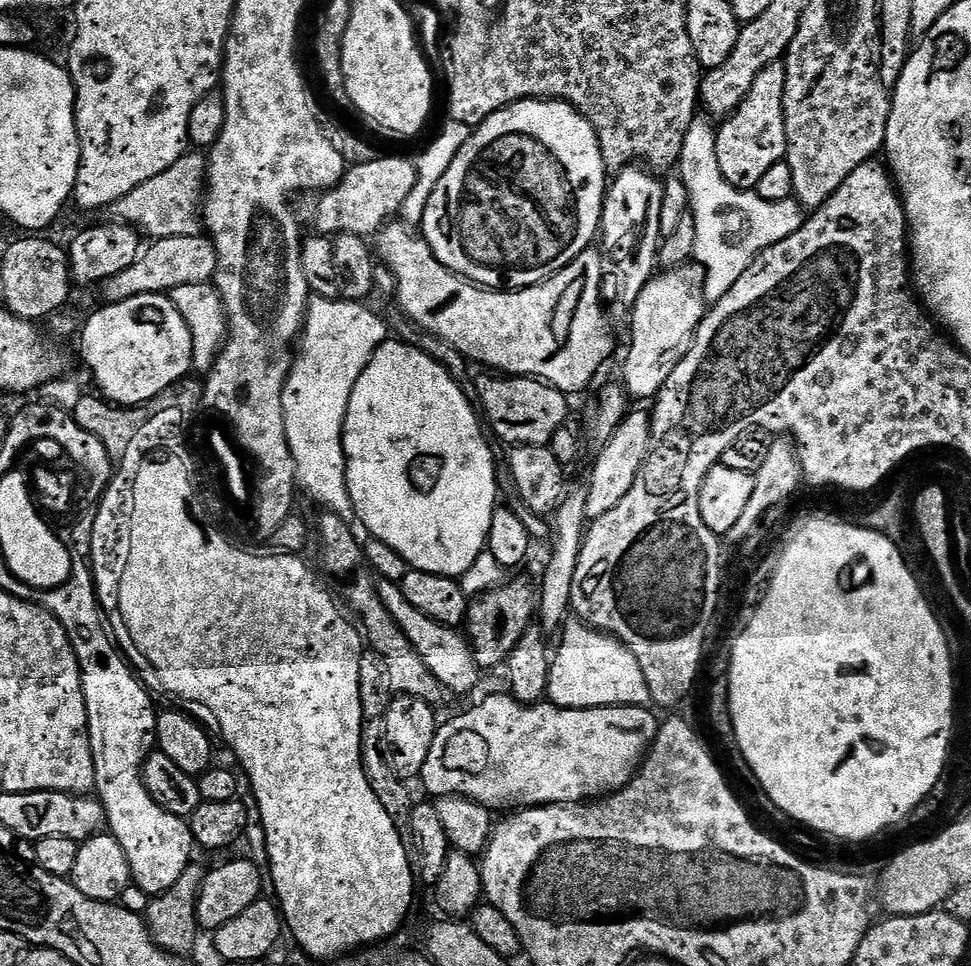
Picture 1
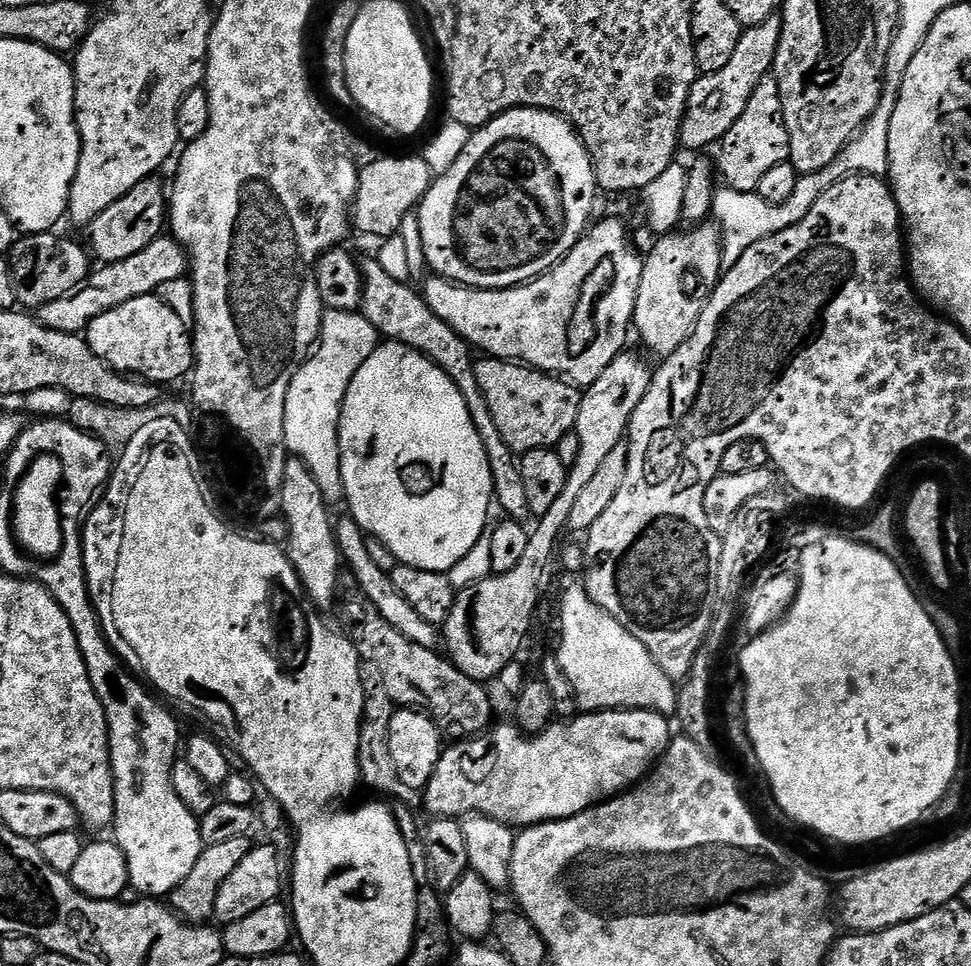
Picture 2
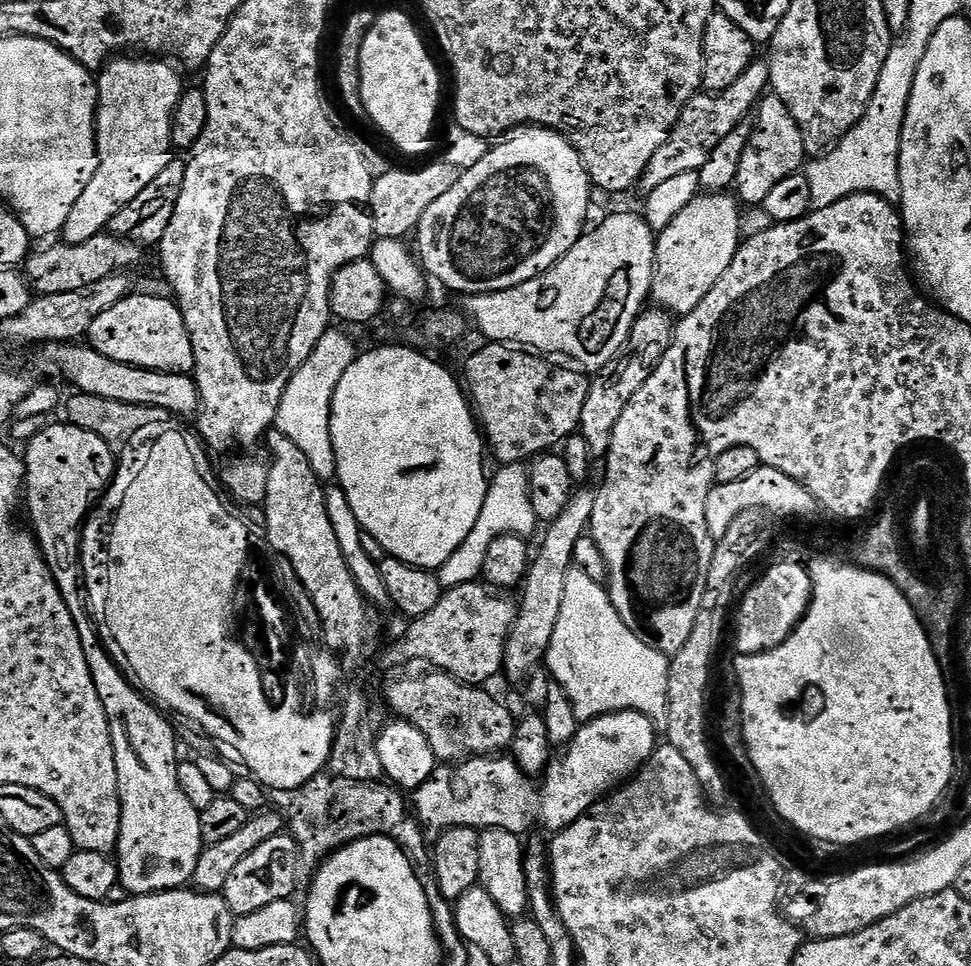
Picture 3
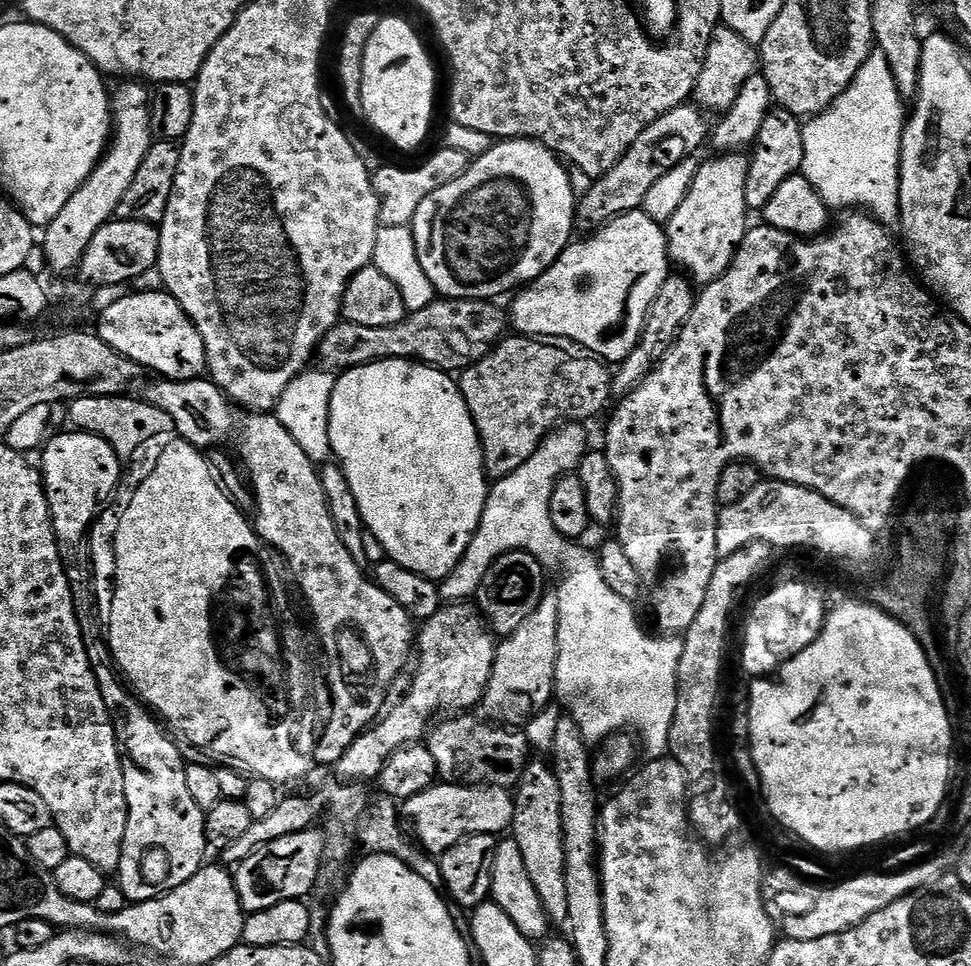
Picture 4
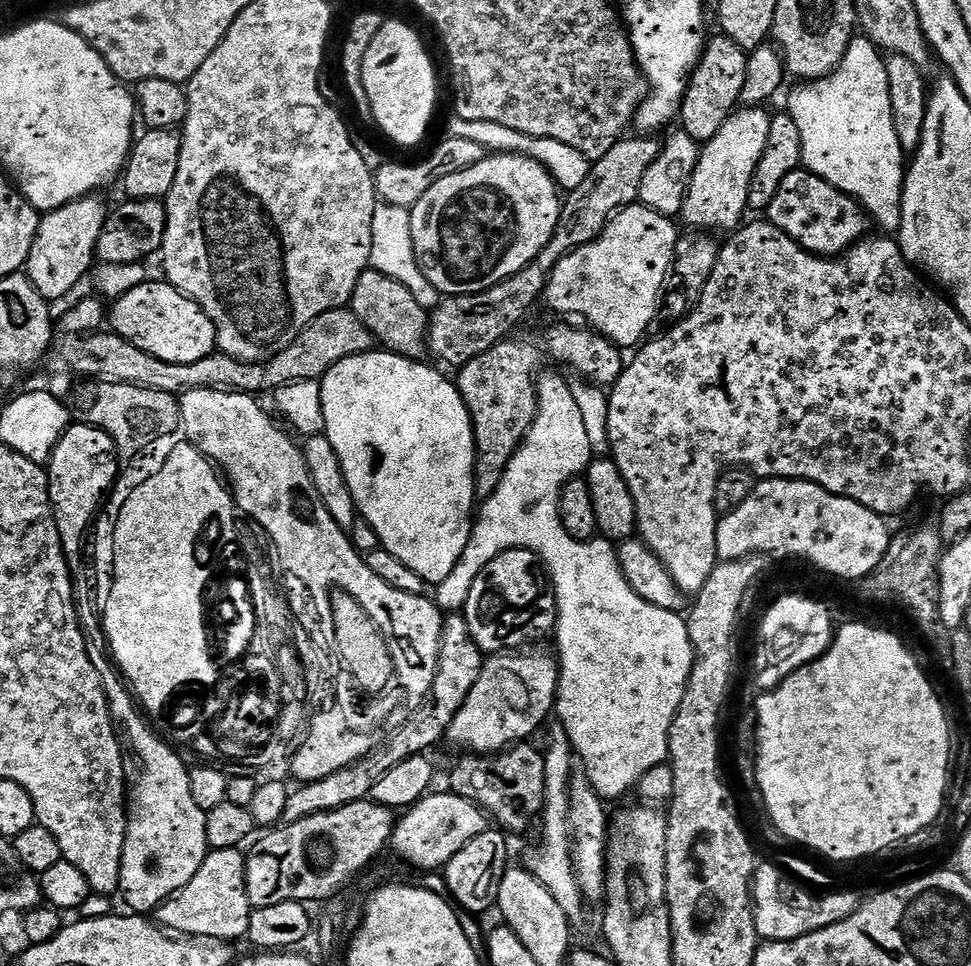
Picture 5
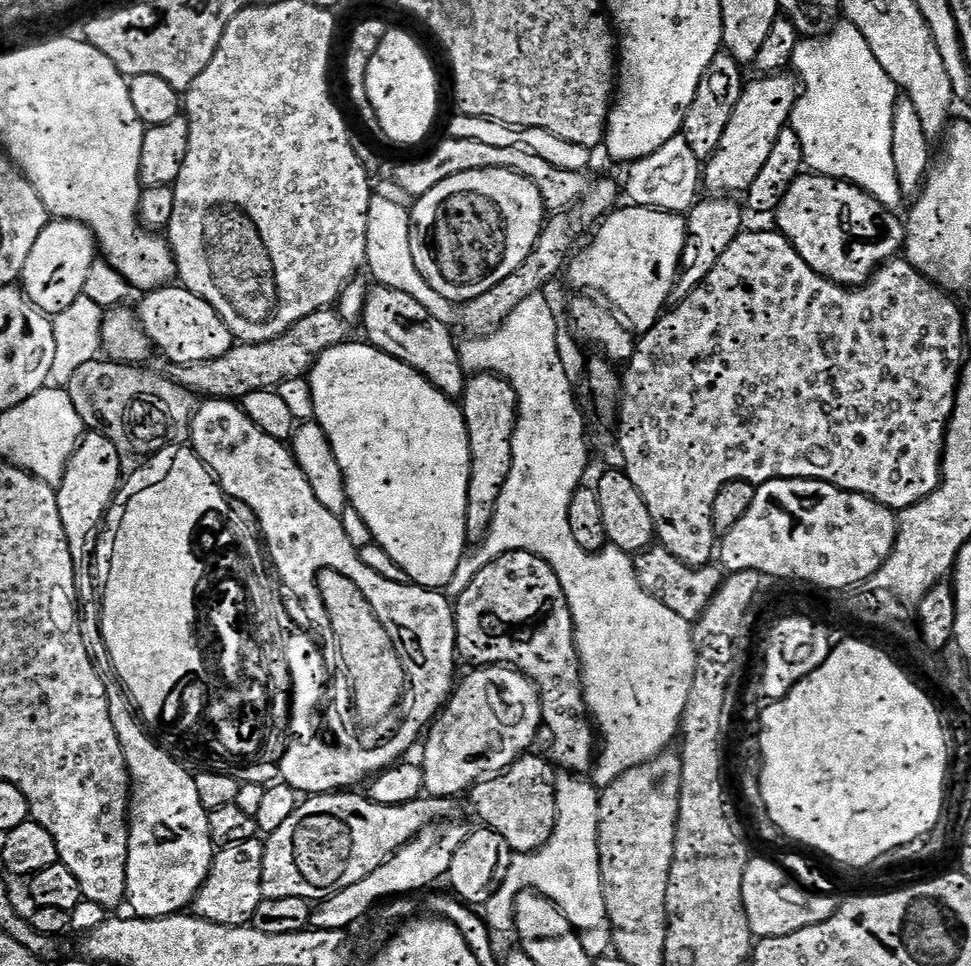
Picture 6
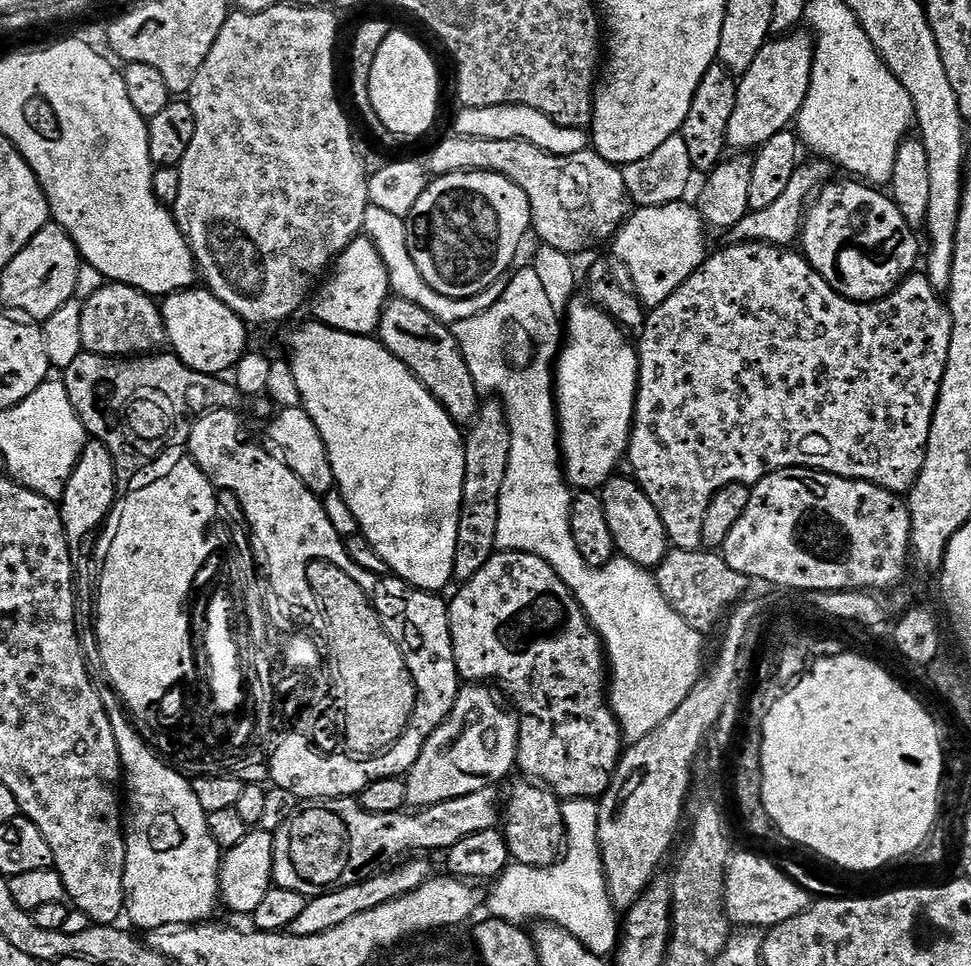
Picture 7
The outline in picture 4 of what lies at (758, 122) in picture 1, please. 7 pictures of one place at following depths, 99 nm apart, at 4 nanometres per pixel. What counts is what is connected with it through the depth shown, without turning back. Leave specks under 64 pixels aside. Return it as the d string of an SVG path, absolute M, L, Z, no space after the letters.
M777 107L768 113L766 122L758 130L750 148L748 173L746 174L746 202L749 209L762 210L774 198L778 186L786 178L797 175L804 166L804 124L801 117L790 114L786 109Z

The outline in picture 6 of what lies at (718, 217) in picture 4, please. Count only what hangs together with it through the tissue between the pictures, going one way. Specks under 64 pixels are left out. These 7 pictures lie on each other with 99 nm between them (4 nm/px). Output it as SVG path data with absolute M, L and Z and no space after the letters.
M764 74L760 80L749 79L744 85L742 94L738 98L738 106L734 106L734 114L730 114L730 123L726 126L726 134L722 134L722 142L718 142L718 150L714 150L712 157L702 168L702 184L712 194L744 194L747 193L750 182L758 178L762 165L774 147L778 134L783 128L789 127L792 112L796 108L798 99L798 80L792 74Z

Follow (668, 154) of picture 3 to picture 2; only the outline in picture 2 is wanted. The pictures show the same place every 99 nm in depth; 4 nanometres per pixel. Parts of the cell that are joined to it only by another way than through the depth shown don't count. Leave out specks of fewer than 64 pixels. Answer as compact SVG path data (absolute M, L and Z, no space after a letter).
M774 15L766 22L745 27L740 34L740 41L726 66L722 70L697 75L694 86L688 95L688 105L684 111L684 121L680 124L681 149L689 148L696 152L699 148L719 145L720 139L728 133L730 126L742 118L742 110L746 110L746 102L750 102L750 94L758 87L758 82L766 78L772 71L772 63L778 54L780 41L779 15Z

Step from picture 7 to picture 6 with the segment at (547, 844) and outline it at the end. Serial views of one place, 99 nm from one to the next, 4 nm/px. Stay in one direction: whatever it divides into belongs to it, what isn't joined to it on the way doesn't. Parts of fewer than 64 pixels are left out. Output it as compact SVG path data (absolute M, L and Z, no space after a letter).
M525 754L505 772L481 780L470 789L472 808L479 823L506 838L513 853L537 852L554 834L556 822L555 792L557 769L551 759Z

